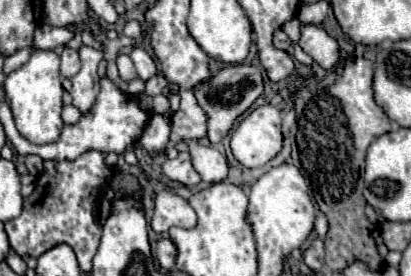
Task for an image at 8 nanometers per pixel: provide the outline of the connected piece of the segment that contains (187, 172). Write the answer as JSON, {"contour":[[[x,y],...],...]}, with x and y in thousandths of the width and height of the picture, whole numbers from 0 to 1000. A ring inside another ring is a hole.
{"contour":[[[440,547],[426,576],[406,576],[397,591],[397,627],[416,649],[416,656],[431,656],[431,663],[445,663],[455,678],[470,678],[489,656],[484,627],[470,612],[470,591],[465,591],[465,562],[455,547]]]}

